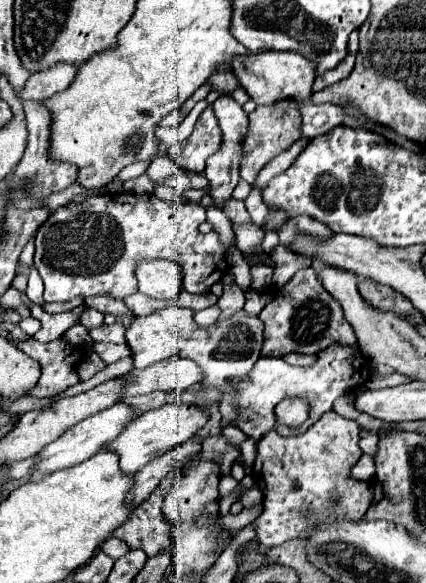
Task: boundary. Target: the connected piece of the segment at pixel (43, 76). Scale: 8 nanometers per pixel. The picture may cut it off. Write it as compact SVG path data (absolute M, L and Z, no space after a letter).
M59 62L51 68L39 70L39 72L31 74L31 78L27 80L23 98L27 98L27 100L51 98L51 96L67 90L73 84L75 76L77 76L77 64L69 64L69 62Z

